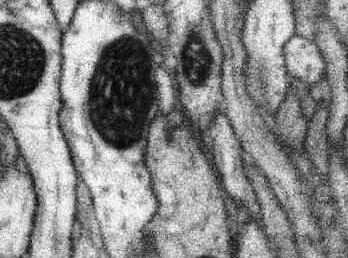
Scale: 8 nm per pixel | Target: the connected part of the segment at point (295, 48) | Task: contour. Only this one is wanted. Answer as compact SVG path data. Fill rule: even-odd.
M293 35L283 45L282 53L288 79L297 79L310 87L323 78L323 59L307 39Z

